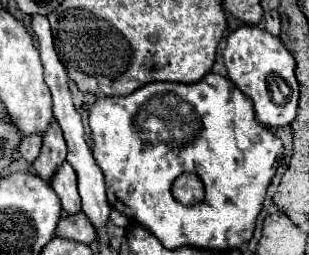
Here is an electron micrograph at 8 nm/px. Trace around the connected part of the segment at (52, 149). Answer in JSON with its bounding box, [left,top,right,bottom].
[33,119,67,181]

